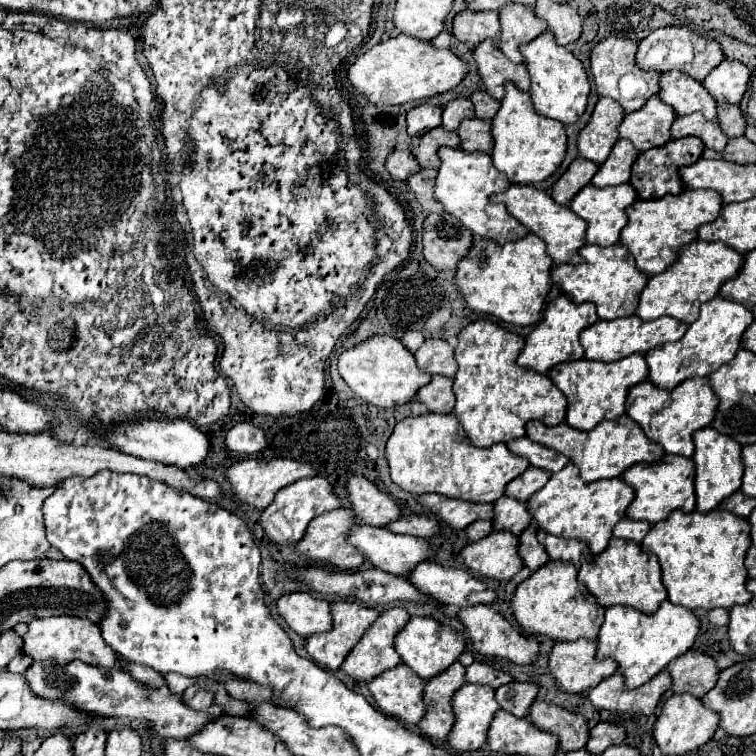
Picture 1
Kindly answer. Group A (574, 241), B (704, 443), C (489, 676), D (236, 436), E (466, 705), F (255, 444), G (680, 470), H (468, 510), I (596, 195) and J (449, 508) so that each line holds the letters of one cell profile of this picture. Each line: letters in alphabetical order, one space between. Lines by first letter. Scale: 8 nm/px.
A
B
C
D F
E
G
H J
I

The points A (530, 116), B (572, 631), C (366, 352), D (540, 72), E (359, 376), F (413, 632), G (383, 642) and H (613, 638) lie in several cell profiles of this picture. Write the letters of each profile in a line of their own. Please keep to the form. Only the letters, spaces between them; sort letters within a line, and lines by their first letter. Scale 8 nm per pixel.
A
B
C E
D
F
G
H

